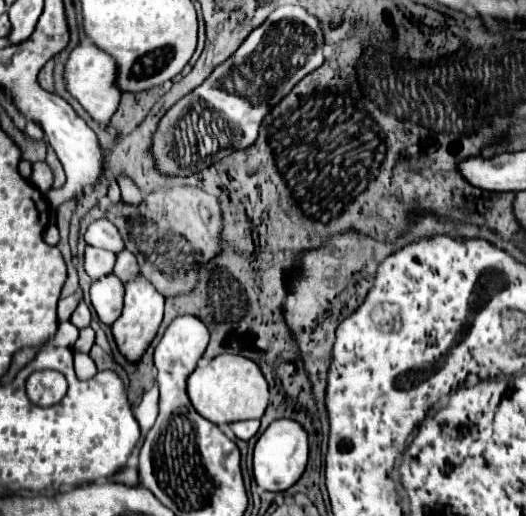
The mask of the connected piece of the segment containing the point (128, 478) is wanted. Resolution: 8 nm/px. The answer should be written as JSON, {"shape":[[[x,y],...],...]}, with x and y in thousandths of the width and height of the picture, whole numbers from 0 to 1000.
{"shape":[[[236,903],[236,911],[228,911],[228,919],[221,919],[221,926],[209,926],[213,934],[224,938],[243,938],[243,942],[266,942],[266,922],[259,907],[243,907]]]}

